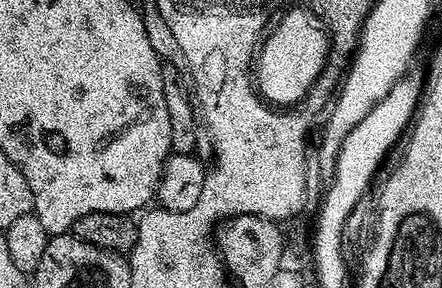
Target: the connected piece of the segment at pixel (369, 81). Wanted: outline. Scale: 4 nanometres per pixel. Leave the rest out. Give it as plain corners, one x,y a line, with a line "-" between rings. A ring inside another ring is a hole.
365,20
362,35
359,37
358,51
343,77
342,87
335,97
336,105
328,116
324,137
320,140
320,180
324,183
324,192
332,191
336,186
336,167
346,136
360,128
368,116
380,107
386,94
394,88
392,76
397,82
403,80
407,68
411,66
412,56
421,47
420,36
425,35
425,32
426,28
421,24
370,24

